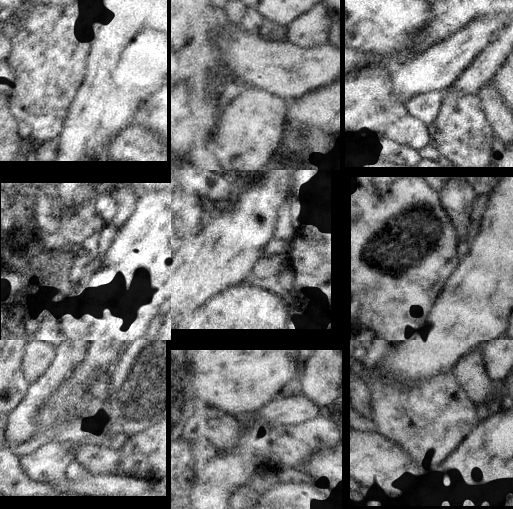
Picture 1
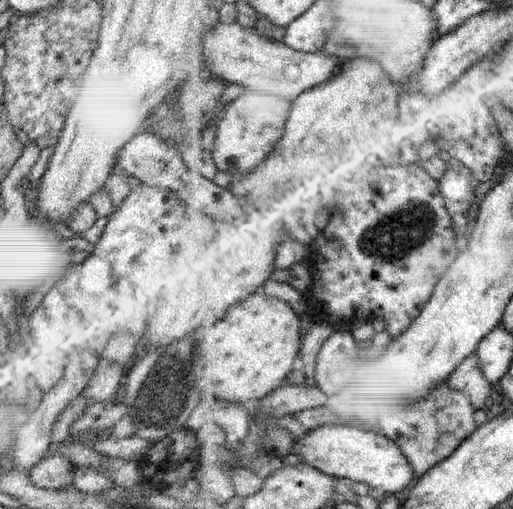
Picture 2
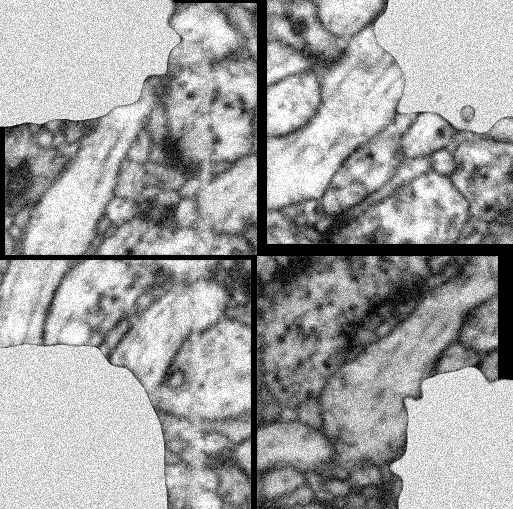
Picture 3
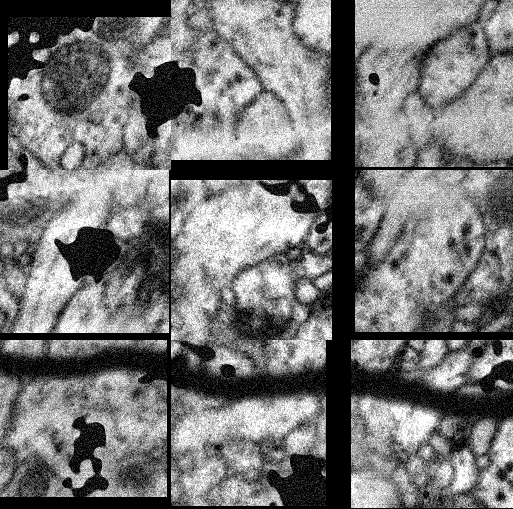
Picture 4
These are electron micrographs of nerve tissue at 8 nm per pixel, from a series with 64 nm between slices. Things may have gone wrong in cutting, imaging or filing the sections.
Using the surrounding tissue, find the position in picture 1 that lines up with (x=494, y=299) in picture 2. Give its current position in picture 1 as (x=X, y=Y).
(x=496, y=310)

